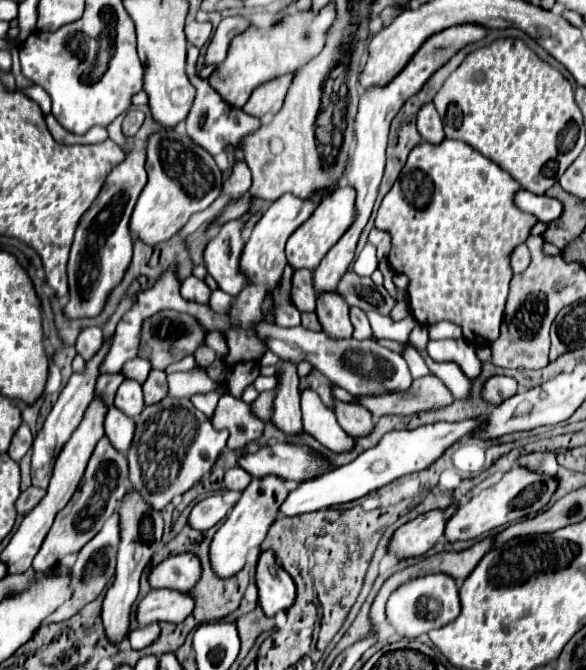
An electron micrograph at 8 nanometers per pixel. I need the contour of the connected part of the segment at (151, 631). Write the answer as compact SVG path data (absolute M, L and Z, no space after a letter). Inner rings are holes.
M150 623L146 627L138 627L138 629L130 631L128 641L130 641L132 649L144 649L144 647L152 645L158 637L160 637L160 625L158 623Z

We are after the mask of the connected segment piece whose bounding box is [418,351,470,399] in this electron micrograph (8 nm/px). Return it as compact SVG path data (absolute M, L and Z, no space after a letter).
M425 351L418 352L426 362L428 369L452 391L452 395L454 395L456 399L468 395L468 391L470 391L470 379L464 375L464 371L462 371L454 361L436 363L436 361L432 361Z

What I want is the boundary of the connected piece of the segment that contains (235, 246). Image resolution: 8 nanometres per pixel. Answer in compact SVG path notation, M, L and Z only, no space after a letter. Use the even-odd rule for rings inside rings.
M240 219L224 223L222 231L214 239L210 239L204 251L208 273L218 281L222 291L234 297L250 283L248 277L240 271L240 255L246 245L240 237L240 229Z

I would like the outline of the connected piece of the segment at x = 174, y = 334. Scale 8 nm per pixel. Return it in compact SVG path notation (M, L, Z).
M160 311L144 325L138 355L148 359L154 369L166 369L170 363L176 363L188 355L194 355L196 349L204 345L206 345L206 329L196 317L184 315L178 311Z

